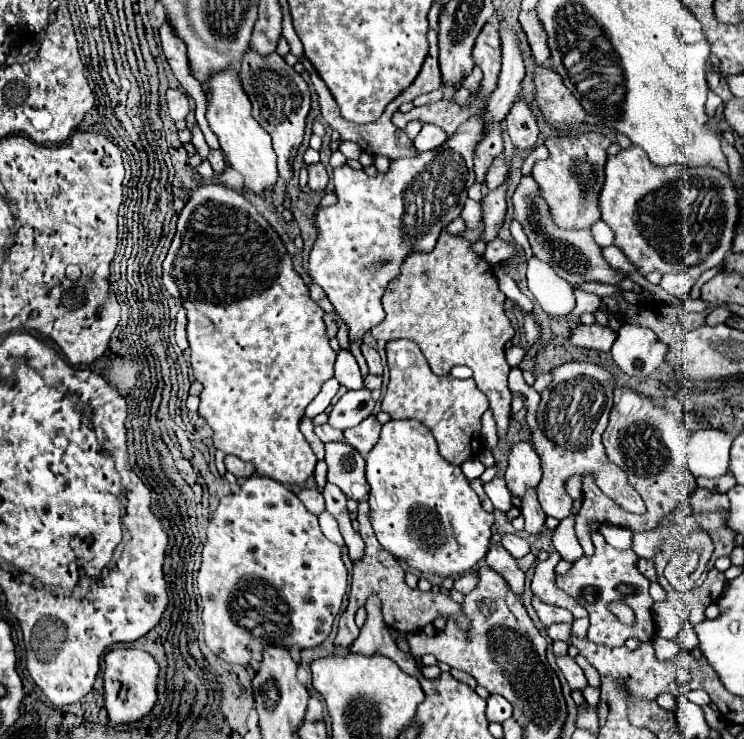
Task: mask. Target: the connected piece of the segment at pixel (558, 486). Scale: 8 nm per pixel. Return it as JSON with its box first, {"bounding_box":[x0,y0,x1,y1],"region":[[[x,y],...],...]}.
{"bounding_box":[533,361,645,519],"region":[[[569,361],[553,369],[553,383],[541,393],[537,411],[539,429],[533,433],[533,447],[541,457],[543,479],[537,485],[537,497],[543,511],[555,519],[567,519],[573,511],[573,501],[565,491],[565,479],[571,475],[593,473],[599,489],[611,497],[619,507],[631,513],[643,513],[645,505],[639,493],[629,485],[625,471],[607,461],[601,445],[601,435],[609,421],[613,407],[615,379],[609,371],[593,363]]]}

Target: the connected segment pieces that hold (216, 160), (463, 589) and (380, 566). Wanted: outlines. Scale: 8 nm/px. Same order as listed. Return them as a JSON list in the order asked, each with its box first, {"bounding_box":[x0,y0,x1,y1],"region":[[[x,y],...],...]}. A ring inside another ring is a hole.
[{"bounding_box":[207,149,227,175],"region":[[[211,149],[211,153],[209,153],[207,161],[211,163],[211,167],[213,167],[215,175],[221,175],[221,173],[225,173],[227,165],[225,165],[225,159],[223,159],[223,153],[221,153],[219,149]]]},{"bounding_box":[453,571,479,595],"region":[[[471,571],[471,573],[467,573],[467,575],[459,577],[459,579],[455,579],[453,589],[459,591],[459,593],[463,593],[463,595],[467,595],[467,593],[473,591],[473,587],[477,585],[477,577],[479,577],[479,575],[477,575],[475,571]]]},{"bounding_box":[335,501,459,653],"region":[[[361,501],[359,503],[359,535],[365,541],[365,557],[361,563],[355,565],[353,569],[353,583],[351,583],[351,593],[349,593],[349,605],[345,609],[345,613],[339,617],[339,633],[335,637],[335,653],[343,653],[351,647],[351,643],[357,639],[357,625],[355,625],[355,611],[357,607],[365,605],[365,599],[371,593],[377,593],[381,603],[383,603],[383,617],[385,623],[401,633],[419,633],[425,625],[433,623],[435,619],[443,617],[443,619],[451,619],[451,615],[455,615],[455,611],[459,611],[459,603],[455,603],[449,595],[445,595],[443,591],[439,593],[421,593],[419,589],[409,589],[407,583],[403,581],[405,571],[399,565],[399,561],[381,547],[381,543],[375,539],[371,521],[369,521],[369,503]]]}]

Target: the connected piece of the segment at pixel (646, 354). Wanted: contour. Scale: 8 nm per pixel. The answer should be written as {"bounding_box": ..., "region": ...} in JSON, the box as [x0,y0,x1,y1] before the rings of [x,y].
{"bounding_box":[611,323,669,377],"region":[[[627,323],[617,331],[617,339],[611,347],[617,367],[631,377],[653,375],[667,359],[669,347],[657,339],[657,335],[643,325]]]}

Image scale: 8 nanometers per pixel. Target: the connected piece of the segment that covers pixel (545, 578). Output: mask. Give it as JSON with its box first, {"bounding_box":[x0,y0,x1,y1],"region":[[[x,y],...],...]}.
{"bounding_box":[531,551,587,617],"region":[[[551,551],[547,561],[541,561],[535,567],[535,577],[531,583],[531,589],[537,597],[541,597],[543,601],[547,601],[549,605],[559,605],[563,609],[569,609],[573,613],[573,617],[587,617],[587,611],[577,605],[577,601],[567,595],[565,591],[561,591],[559,587],[555,587],[555,565],[561,561],[561,555],[557,551]]]}

